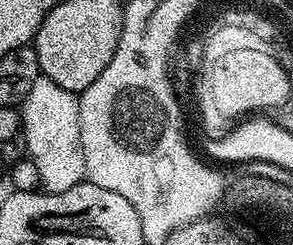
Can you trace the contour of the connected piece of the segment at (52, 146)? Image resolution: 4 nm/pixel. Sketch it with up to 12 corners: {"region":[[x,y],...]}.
{"region":[[41,76],[22,103],[40,186],[85,181],[80,99]]}

